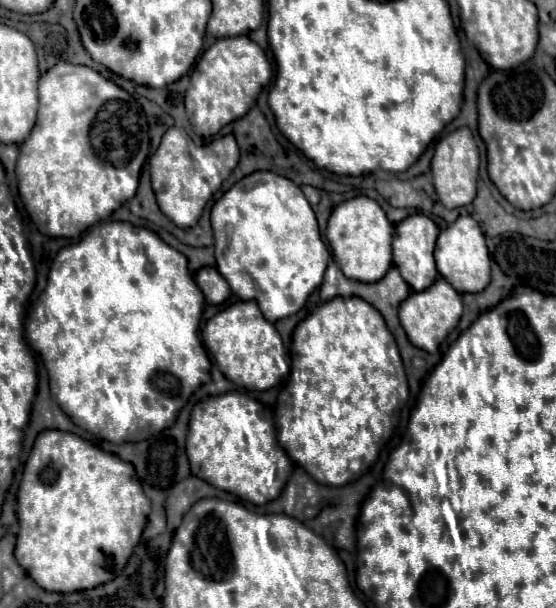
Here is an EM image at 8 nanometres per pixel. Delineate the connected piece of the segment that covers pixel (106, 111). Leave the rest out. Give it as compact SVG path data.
M56 63L38 83L40 109L30 137L20 145L16 177L20 199L36 227L48 237L78 237L94 223L112 215L122 203L134 197L139 175L148 157L148 123L142 107L118 85L104 79L98 71Z

